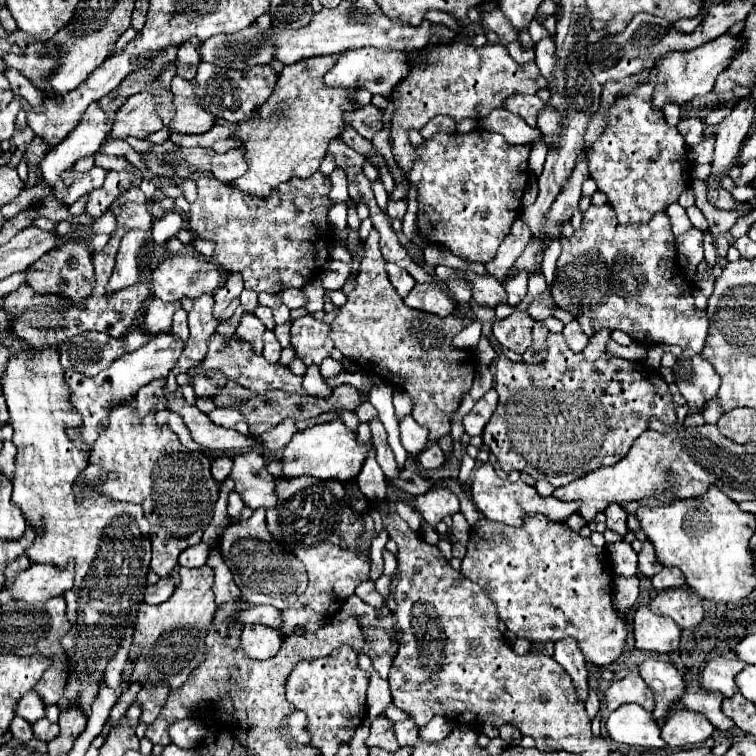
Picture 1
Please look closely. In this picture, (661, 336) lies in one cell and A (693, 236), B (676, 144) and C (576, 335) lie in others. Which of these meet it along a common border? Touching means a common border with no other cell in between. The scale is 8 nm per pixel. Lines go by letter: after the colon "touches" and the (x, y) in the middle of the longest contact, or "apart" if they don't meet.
A: touches (675, 245)
B: touches (632, 222)
C: touches (581, 327)

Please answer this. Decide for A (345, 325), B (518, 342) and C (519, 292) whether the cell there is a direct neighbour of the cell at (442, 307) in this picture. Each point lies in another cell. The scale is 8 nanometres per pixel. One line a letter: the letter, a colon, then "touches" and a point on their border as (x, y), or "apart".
A: touches (424, 310)
B: apart
C: apart

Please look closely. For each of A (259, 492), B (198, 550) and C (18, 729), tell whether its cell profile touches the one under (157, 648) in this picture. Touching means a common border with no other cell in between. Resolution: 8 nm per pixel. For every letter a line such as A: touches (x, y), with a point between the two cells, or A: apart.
A: apart
B: touches (193, 567)
C: apart

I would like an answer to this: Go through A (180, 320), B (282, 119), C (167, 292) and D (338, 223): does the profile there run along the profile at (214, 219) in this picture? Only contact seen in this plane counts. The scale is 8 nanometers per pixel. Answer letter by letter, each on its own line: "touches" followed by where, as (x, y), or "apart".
A: apart
B: touches (274, 188)
C: touches (218, 264)
D: touches (329, 221)

